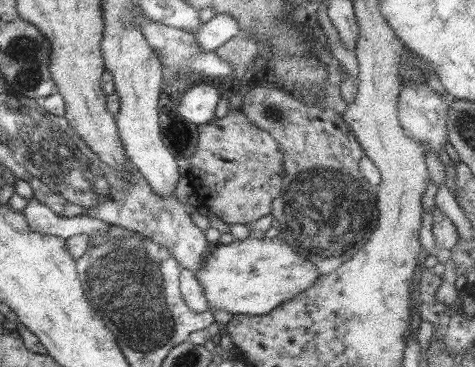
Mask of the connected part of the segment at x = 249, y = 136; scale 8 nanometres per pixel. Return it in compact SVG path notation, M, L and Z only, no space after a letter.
M240 109L229 111L224 118L215 117L208 125L200 125L198 131L200 143L188 159L188 178L200 206L228 225L246 224L268 216L272 201L282 191L284 152L278 142L250 123Z

